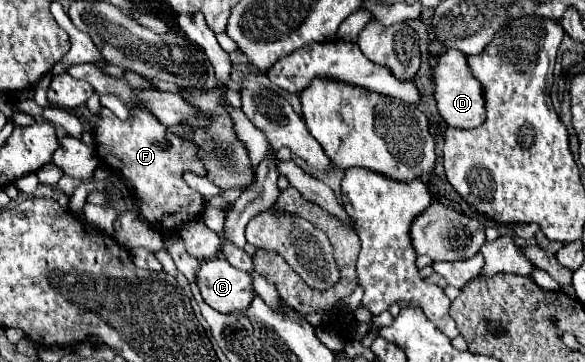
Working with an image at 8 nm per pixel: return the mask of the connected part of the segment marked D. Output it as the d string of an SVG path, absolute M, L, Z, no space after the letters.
M448 49L438 59L438 65L432 69L432 77L436 83L434 99L438 105L438 111L450 127L474 129L486 121L486 97L484 97L482 83L472 75L470 65L468 65L468 57L462 51Z

